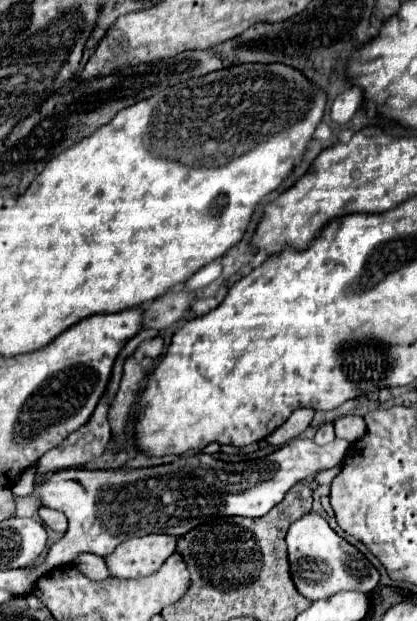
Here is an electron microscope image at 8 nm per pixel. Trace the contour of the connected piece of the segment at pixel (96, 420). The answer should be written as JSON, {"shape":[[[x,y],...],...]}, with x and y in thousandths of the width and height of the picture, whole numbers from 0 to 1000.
{"shape":[[[257,638],[242,641],[233,651],[223,670],[213,673],[213,683],[204,689],[189,689],[156,709],[156,715],[141,715],[137,721],[118,725],[94,744],[89,744],[89,773],[118,760],[137,760],[146,754],[189,754],[204,750],[209,744],[237,738],[266,705],[261,692],[261,676],[257,676],[257,660],[261,660],[261,644]]]}

